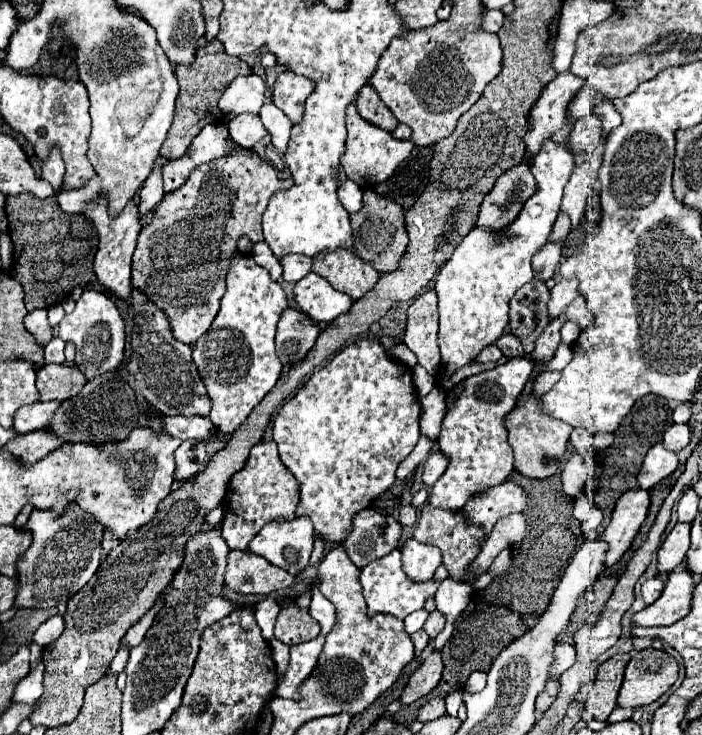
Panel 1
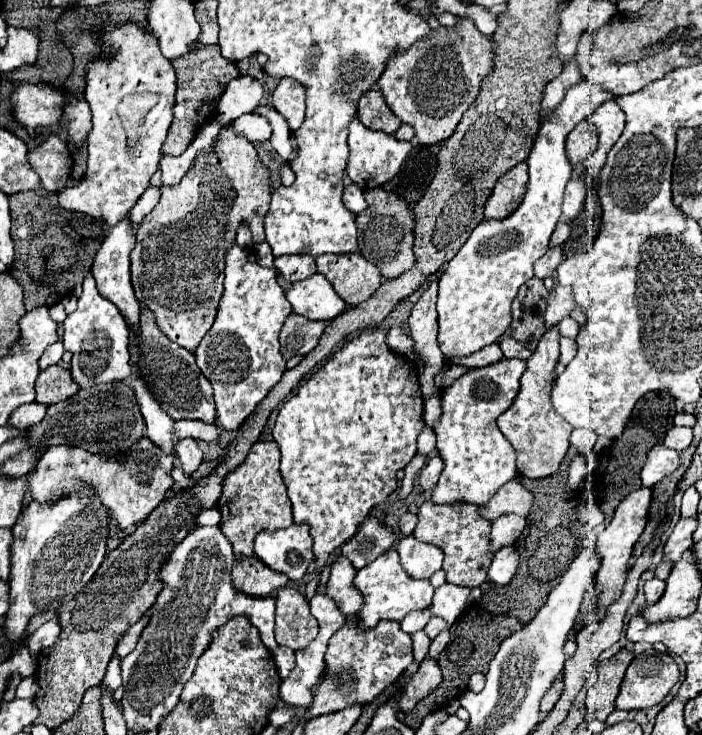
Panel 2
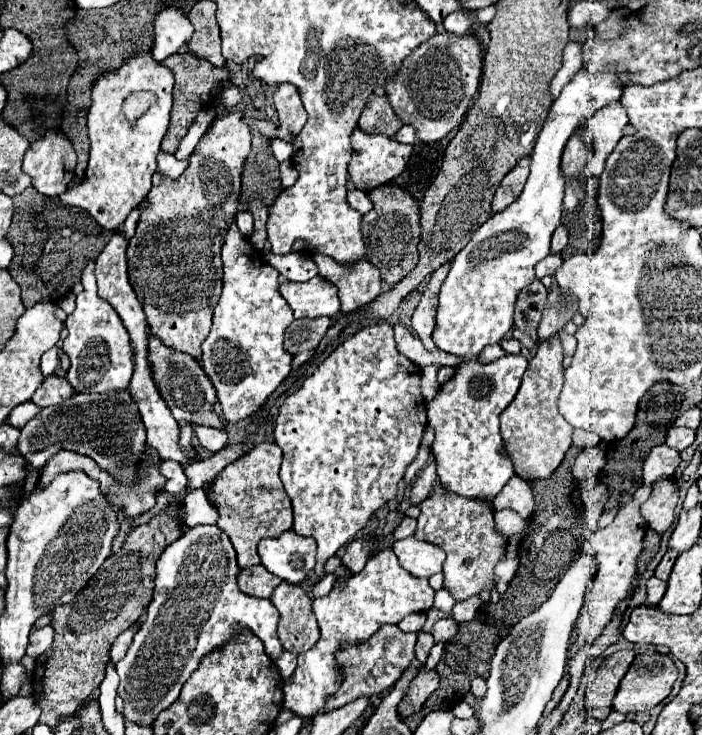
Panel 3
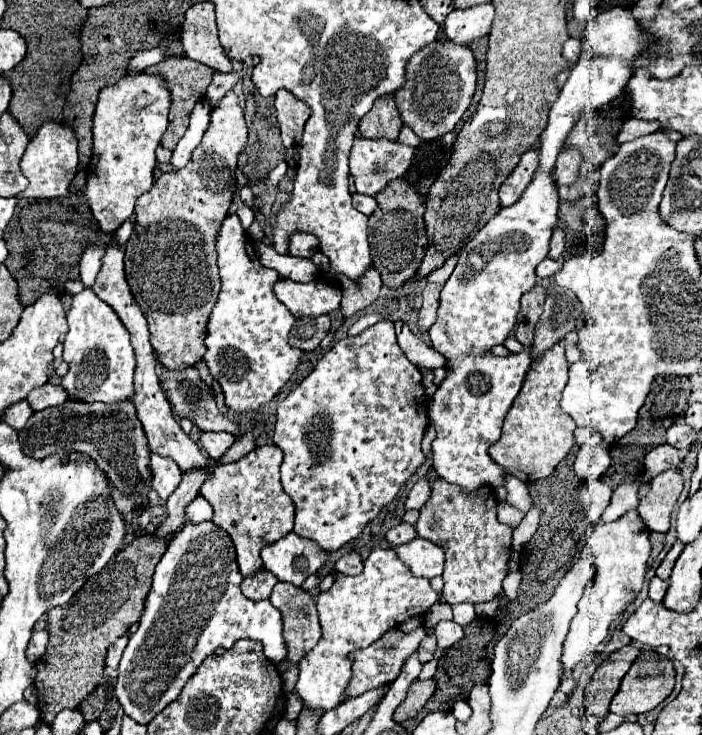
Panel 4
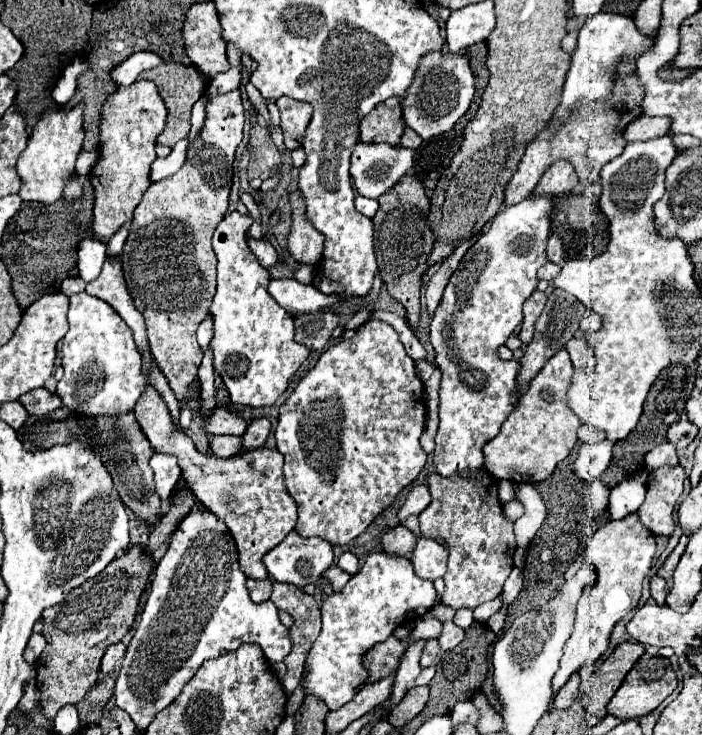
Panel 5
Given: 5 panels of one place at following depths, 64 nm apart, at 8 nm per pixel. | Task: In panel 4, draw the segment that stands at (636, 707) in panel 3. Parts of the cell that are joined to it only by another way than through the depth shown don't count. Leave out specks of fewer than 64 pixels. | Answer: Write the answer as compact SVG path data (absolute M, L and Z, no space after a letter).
M656 652L640 654L640 658L634 662L634 666L624 676L620 690L612 698L610 712L620 714L620 716L650 712L670 696L670 692L674 690L674 682L676 682L676 672L674 672L674 666L668 658L660 658Z

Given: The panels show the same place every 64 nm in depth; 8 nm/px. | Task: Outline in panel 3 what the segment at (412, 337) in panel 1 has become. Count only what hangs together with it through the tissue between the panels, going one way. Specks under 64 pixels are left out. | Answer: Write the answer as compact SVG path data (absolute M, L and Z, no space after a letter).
M444 264L430 276L430 280L426 284L426 290L422 294L422 300L420 300L420 304L418 304L418 308L412 316L412 328L416 330L416 334L420 336L422 344L428 350L436 350L436 346L432 342L432 330L436 326L438 292L440 292L440 286L442 286L448 272L450 272L450 264Z

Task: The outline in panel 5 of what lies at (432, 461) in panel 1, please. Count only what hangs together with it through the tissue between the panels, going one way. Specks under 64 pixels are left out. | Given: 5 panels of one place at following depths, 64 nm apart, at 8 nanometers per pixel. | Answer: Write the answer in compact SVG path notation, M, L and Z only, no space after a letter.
M420 484L420 486L414 486L412 488L412 492L408 494L408 498L406 498L406 502L404 502L404 506L400 508L400 512L398 512L398 518L400 518L400 524L408 518L408 516L418 516L424 508L426 508L426 504L430 504L430 492L428 492L428 488L424 486L424 484Z

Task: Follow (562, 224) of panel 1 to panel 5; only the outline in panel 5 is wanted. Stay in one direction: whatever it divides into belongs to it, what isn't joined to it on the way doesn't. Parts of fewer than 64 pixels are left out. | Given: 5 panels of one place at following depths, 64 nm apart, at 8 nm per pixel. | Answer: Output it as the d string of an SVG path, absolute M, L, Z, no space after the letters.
M556 234L550 236L546 252L548 252L548 260L550 262L554 262L554 264L560 264L562 262L562 242L560 242L560 238Z

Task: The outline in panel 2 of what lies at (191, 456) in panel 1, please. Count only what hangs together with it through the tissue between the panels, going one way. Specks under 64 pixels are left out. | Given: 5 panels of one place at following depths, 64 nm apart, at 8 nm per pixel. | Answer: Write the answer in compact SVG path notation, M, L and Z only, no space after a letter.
M182 438L176 442L174 448L176 448L176 456L184 474L190 474L190 470L194 470L198 462L202 462L202 450L198 448L194 438Z

